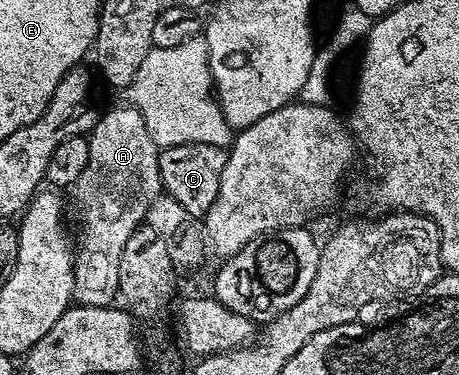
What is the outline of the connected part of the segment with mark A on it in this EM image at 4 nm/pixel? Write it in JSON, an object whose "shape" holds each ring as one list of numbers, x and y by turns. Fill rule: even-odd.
{"shape":[[122,103,114,109,109,109,100,114,97,124,92,132,88,134,89,146,91,147,91,159,87,159,87,168,84,169,83,175,79,175,79,179,71,187,71,194,77,200,77,209,81,212,81,246,78,244,75,249,73,258,73,295,78,305,108,305,114,304,115,298,119,293,119,263,123,255,123,247,127,247,127,239,131,239,131,235,146,220,148,209,155,203,157,197,163,193,161,188,161,176,159,175,159,159,157,154,159,146,151,139,151,131,147,131,147,127,143,123,143,115,132,105]]}

